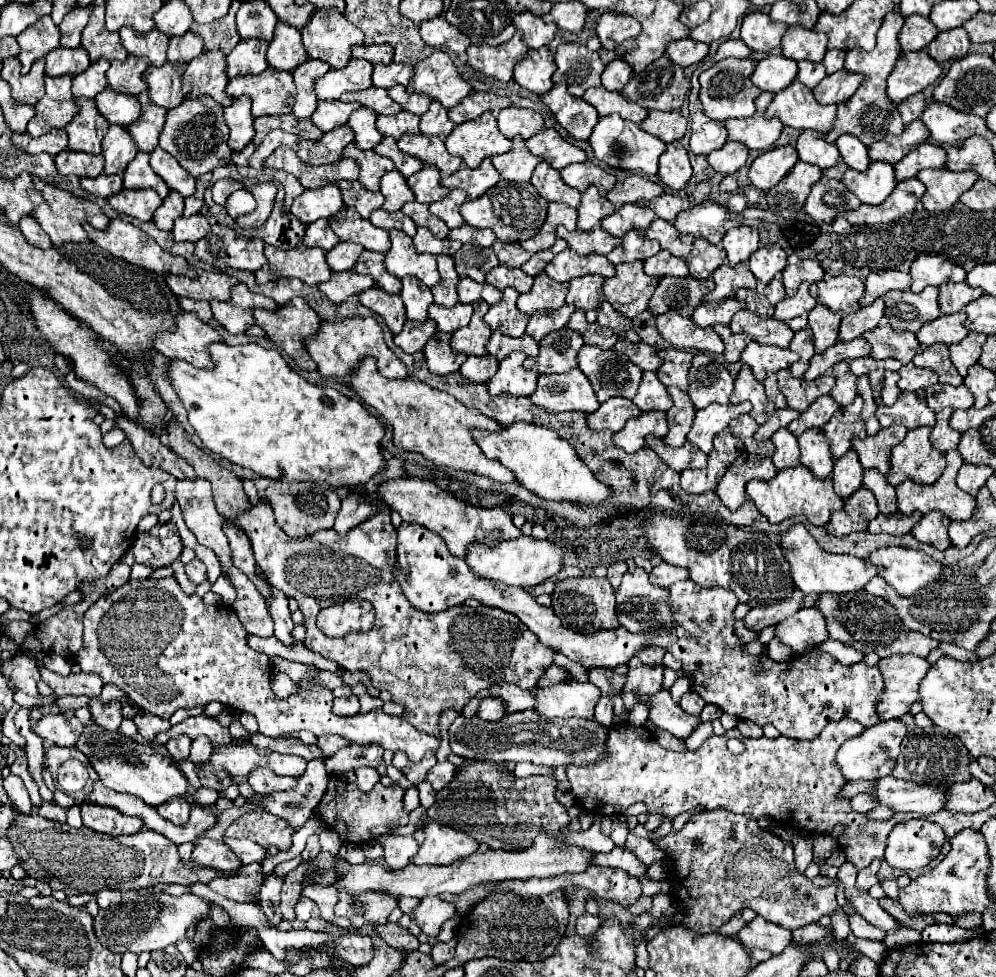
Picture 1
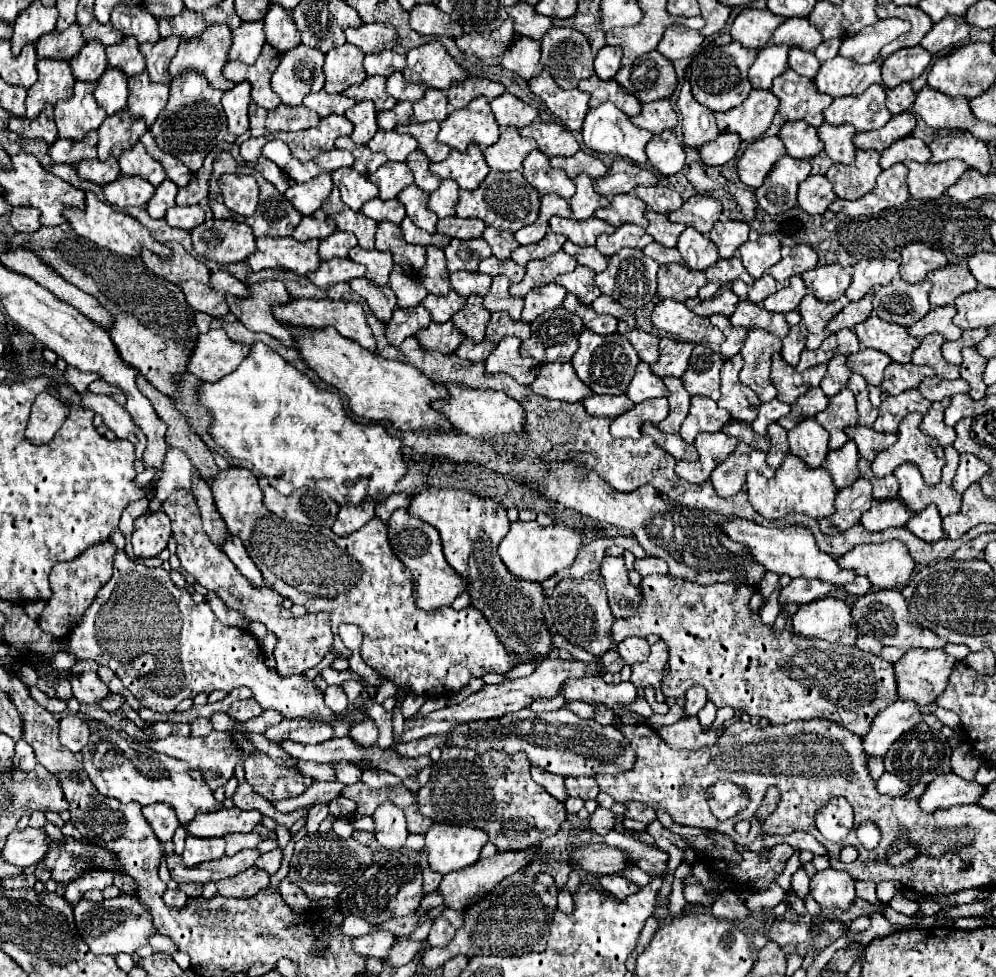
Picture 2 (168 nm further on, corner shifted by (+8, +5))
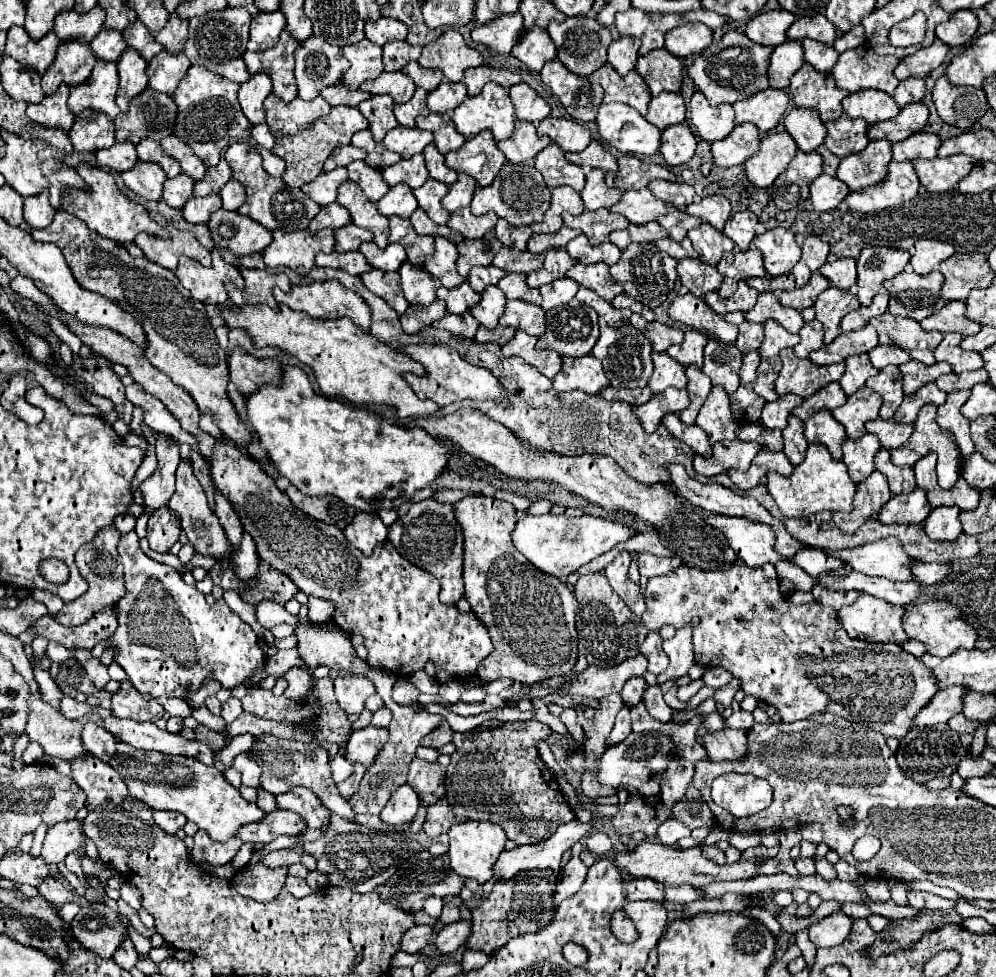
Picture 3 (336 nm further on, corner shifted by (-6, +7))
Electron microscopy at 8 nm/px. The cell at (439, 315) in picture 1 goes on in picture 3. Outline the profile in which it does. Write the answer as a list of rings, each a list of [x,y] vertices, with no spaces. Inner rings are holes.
[[[464,281],[460,287],[456,289],[446,289],[440,287],[438,289],[438,297],[446,301],[446,309],[448,313],[466,313],[470,311],[472,305],[476,305],[480,301],[480,293],[476,293],[468,281]]]

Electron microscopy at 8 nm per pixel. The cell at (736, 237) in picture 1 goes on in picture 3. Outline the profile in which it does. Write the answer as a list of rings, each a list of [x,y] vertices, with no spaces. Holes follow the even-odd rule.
[[[742,211],[742,213],[734,213],[724,227],[724,235],[730,237],[740,251],[746,251],[750,241],[756,235],[756,225],[758,225],[758,217],[752,211]]]

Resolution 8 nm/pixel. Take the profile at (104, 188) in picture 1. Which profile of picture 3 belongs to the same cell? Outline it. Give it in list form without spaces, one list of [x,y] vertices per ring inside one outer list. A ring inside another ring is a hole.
[[[130,141],[124,143],[116,143],[110,149],[102,149],[96,153],[96,163],[102,169],[108,171],[116,171],[116,173],[124,173],[128,169],[134,167],[134,163],[138,163],[136,157],[136,147],[130,145]]]

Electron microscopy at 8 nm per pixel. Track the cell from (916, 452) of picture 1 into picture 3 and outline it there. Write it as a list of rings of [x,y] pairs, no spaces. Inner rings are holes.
[[[924,405],[918,413],[918,419],[914,423],[914,433],[912,437],[908,439],[906,445],[902,445],[902,449],[896,449],[892,451],[892,463],[898,465],[898,467],[912,467],[920,457],[924,457],[926,453],[936,453],[938,455],[938,483],[942,489],[950,489],[958,477],[960,477],[960,469],[962,469],[962,455],[960,455],[960,449],[954,441],[954,435],[946,429],[940,429],[934,421],[936,417],[936,407],[934,405]]]

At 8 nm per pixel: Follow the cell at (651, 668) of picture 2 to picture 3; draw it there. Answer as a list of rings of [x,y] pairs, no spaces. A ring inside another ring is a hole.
[[[690,625],[684,629],[678,629],[676,635],[668,641],[664,641],[664,651],[670,657],[670,665],[664,673],[658,675],[658,685],[672,681],[676,677],[682,677],[688,673],[688,669],[694,665],[694,651],[692,651],[692,629]]]

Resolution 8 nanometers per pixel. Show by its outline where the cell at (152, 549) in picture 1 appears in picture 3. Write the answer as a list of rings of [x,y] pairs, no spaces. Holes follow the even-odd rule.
[[[160,507],[156,509],[150,519],[148,519],[148,541],[150,541],[150,549],[158,551],[158,553],[168,553],[170,547],[178,541],[180,537],[180,521],[178,515],[168,509],[168,507]]]

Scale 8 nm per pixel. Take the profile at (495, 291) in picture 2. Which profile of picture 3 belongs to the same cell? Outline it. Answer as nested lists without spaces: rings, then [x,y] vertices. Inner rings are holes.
[[[508,273],[506,277],[500,279],[498,289],[504,291],[506,299],[520,299],[520,301],[526,301],[526,303],[540,305],[540,291],[530,289],[526,285],[526,275],[524,273]]]

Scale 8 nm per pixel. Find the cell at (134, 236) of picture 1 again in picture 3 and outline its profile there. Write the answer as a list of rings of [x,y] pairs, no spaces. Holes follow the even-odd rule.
[[[78,165],[78,173],[84,177],[86,185],[90,187],[88,191],[78,191],[78,189],[68,189],[62,195],[62,209],[76,215],[78,219],[82,219],[92,231],[96,231],[102,237],[108,237],[120,245],[130,245],[134,243],[136,235],[146,231],[148,235],[156,235],[156,237],[166,237],[166,231],[148,215],[148,211],[130,201],[118,187],[116,181],[110,173],[102,171],[102,169],[90,169],[88,165]]]

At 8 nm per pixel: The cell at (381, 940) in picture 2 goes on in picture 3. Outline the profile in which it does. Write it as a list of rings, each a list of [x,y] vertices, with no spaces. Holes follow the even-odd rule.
[[[414,925],[414,927],[410,927],[410,929],[406,929],[402,933],[400,949],[406,951],[406,953],[416,953],[430,941],[430,935],[432,935],[432,927],[428,927],[428,925]]]

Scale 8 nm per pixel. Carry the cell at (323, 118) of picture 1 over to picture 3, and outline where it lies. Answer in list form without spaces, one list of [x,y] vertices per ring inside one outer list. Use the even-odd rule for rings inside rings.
[[[336,83],[336,85],[330,85],[330,87],[322,89],[320,95],[322,95],[332,107],[336,107],[336,105],[356,107],[360,101],[364,101],[364,99],[370,97],[370,93],[362,93],[360,89],[356,89],[356,91],[346,89],[346,85],[342,85],[342,83]]]

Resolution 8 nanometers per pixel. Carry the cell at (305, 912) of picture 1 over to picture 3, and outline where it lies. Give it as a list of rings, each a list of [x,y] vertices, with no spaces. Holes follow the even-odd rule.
[[[288,875],[288,879],[286,879],[286,889],[288,889],[294,897],[306,897],[306,895],[312,893],[310,885],[308,885],[304,879],[292,877],[292,875]]]

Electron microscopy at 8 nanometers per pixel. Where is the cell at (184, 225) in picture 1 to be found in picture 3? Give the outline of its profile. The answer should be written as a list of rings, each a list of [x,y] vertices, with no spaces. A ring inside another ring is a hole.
[[[218,195],[192,197],[192,199],[182,207],[182,213],[184,213],[186,223],[200,225],[200,223],[208,223],[210,215],[212,215],[214,211],[218,211],[220,207],[222,207],[222,201],[220,201]]]

